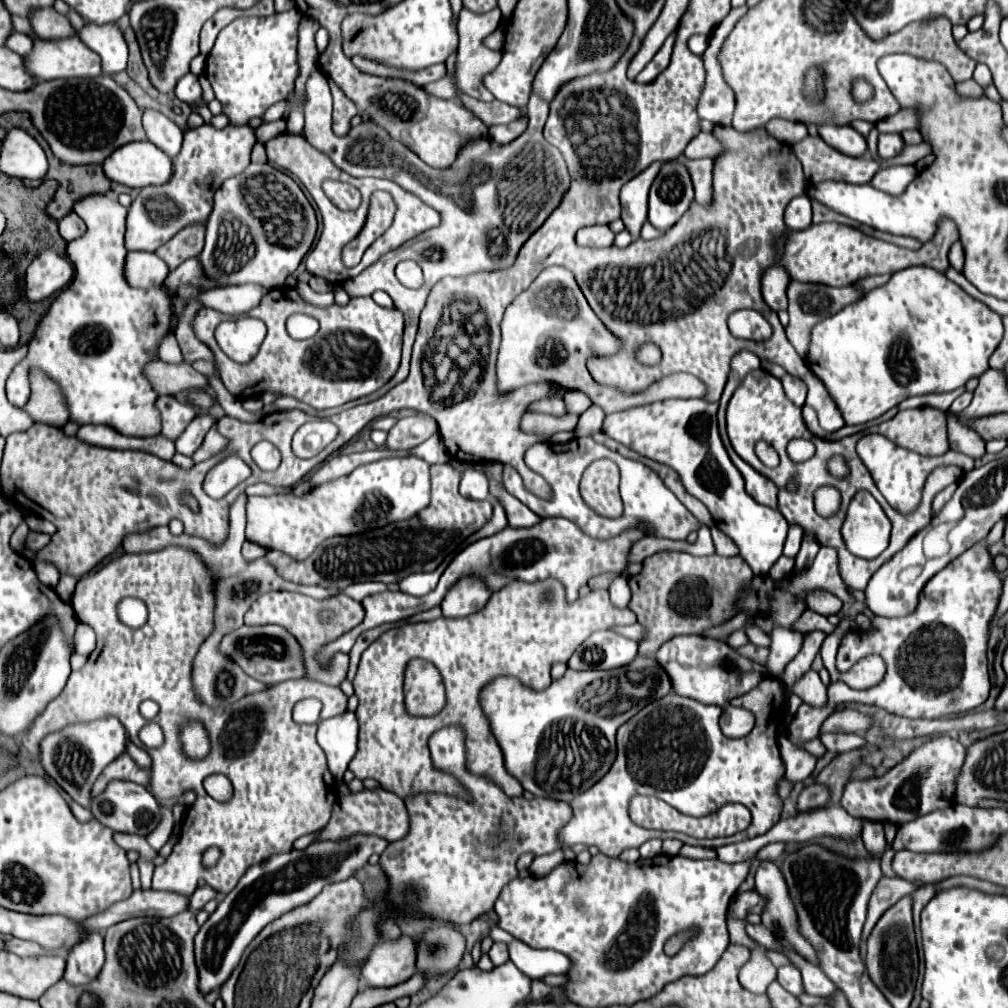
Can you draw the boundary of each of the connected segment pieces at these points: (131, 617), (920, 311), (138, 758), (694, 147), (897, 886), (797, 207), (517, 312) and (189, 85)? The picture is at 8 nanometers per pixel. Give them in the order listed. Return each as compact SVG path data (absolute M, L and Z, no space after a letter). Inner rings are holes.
M125 598L117 604L117 614L119 614L119 620L129 626L129 628L137 628L139 626L139 612L137 610L143 610L143 624L145 624L145 618L147 618L147 608L141 600L135 600L135 598Z
M913 266L895 272L885 286L867 292L861 300L845 306L835 316L815 324L811 328L805 360L811 372L825 384L845 424L865 424L909 396L951 392L965 386L969 378L981 376L989 368L989 356L999 346L1001 338L1003 324L999 314L991 312L983 302L973 300L965 290L955 286L955 282L947 280L945 274Z
M127 740L127 752L129 752L129 756L131 756L141 768L145 768L145 770L151 768L151 758L149 758L149 754L147 754L143 748L135 746L131 740Z
M701 132L689 142L683 155L689 159L698 158L701 156L701 151L705 151L705 156L715 156L717 152L721 152L721 144L715 140L715 136Z
M883 876L879 880L879 884L875 886L875 892L871 894L871 900L869 900L869 910L867 910L867 920L863 924L863 938L861 942L867 940L869 932L873 930L875 922L881 918L881 914L891 908L895 902L899 902L903 896L911 894L913 892L913 884L907 882L907 880L901 880L901 878L887 878Z
M805 194L797 196L789 202L789 206L785 210L785 224L791 230L803 230L811 224L811 202Z
M549 266L505 310L501 322L501 346L497 356L497 390L513 392L535 382L549 382L557 388L587 392L593 404L599 404L607 414L667 398L705 396L705 384L687 373L669 374L665 376L665 380L657 380L639 394L625 394L617 388L595 382L587 370L587 360L593 356L611 356L619 350L621 342L595 316L573 274L565 268Z
M185 74L181 78L181 82L177 82L177 88L175 88L175 96L189 104L193 108L193 112L197 112L199 116L203 116L204 122L211 120L211 112L207 108L207 104L203 102L203 96L201 96L201 86L199 86L199 80L195 74Z

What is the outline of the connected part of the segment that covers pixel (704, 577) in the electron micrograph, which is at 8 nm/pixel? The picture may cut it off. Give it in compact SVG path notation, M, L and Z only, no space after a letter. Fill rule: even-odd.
M661 550L643 560L643 570L635 576L637 590L629 608L637 614L637 622L645 628L637 656L653 656L667 640L683 634L701 634L713 626L731 620L739 608L737 602L745 592L745 584L753 580L753 570L741 556L725 558L693 556L687 552Z

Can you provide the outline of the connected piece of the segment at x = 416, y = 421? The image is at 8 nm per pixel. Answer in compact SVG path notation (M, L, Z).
M423 416L403 418L387 432L387 448L391 450L409 450L433 436L435 426Z

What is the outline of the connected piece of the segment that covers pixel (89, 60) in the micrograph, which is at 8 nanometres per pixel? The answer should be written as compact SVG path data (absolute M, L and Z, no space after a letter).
M69 36L69 38L61 38L61 40L43 40L43 38L35 38L33 40L33 50L23 56L23 66L29 72L29 76L37 78L37 80L55 80L55 78L89 78L89 76L97 76L101 74L101 60L99 56L89 50L79 36Z

